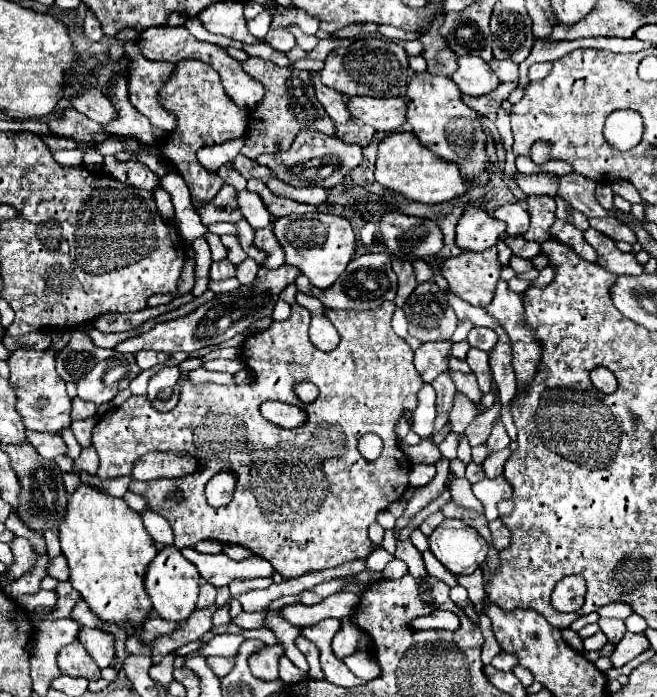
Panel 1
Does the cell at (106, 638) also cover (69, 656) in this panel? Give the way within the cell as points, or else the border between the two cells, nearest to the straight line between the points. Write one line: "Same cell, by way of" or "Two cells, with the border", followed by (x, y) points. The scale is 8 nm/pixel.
Two cells, with the border (78, 638), (101, 670)

